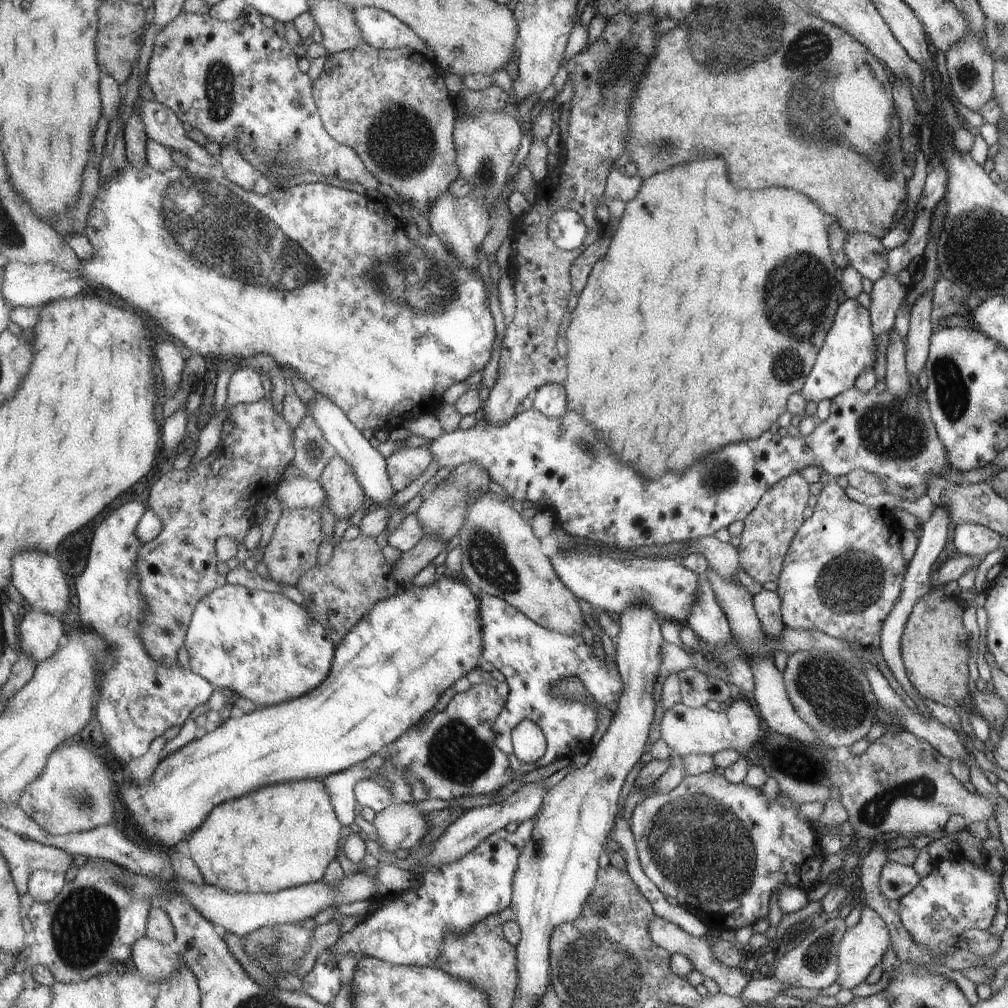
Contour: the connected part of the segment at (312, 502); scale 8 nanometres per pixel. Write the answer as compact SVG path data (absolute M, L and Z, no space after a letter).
M295 478L295 480L285 480L279 490L277 498L283 500L285 508L309 508L309 510L319 510L321 514L321 532L333 540L333 528L337 522L337 514L331 508L331 498L329 490L321 480L313 478Z

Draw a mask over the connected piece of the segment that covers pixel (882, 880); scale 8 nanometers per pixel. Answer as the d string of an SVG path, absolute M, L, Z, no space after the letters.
M893 862L883 864L877 878L877 890L885 900L899 900L907 896L907 892L913 892L917 884L919 874L913 866L899 866Z

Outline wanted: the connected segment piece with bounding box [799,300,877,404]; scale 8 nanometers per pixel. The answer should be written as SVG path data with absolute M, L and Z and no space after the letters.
M845 300L839 306L839 312L835 316L831 330L827 332L819 358L815 360L815 368L811 368L811 376L807 376L807 382L799 390L799 396L807 404L835 400L835 396L839 396L841 392L855 388L855 380L859 374L873 368L875 352L877 352L877 346L875 346L875 334L871 328L869 310L859 306L855 300Z

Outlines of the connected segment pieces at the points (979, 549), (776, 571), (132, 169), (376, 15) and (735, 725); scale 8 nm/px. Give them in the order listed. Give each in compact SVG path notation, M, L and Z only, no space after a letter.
M959 522L953 528L953 538L951 538L957 554L965 556L981 556L981 554L991 554L997 546L1001 546L999 534L993 530L973 524L973 522Z
M793 472L791 476L779 480L763 500L759 500L759 506L751 516L743 520L745 528L739 534L739 568L747 574L747 578L765 584L765 582L777 582L783 574L783 562L787 560L787 552L791 552L791 540L795 540L795 532L803 528L803 510L807 504L809 492L805 480Z
M127 160L127 166L119 174L113 174L111 178L101 182L101 192L97 194L97 200L87 218L87 236L91 238L91 244L95 246L97 254L91 260L81 260L75 270L59 268L53 262L11 262L5 272L3 288L3 294L11 302L11 306L41 308L55 300L71 300L79 294L85 294L89 290L89 284L107 288L111 294L121 296L125 304L139 308L139 312L147 312L147 316L157 318L163 330L167 330L177 344L185 344L191 352L203 354L205 358L213 354L219 354L223 358L235 354L241 358L251 358L255 354L271 354L279 366L293 366L293 370L307 378L319 394L325 394L335 404L339 404L349 414L351 422L355 422L355 426L361 430L401 428L401 424L413 416L433 414L443 404L443 394L453 384L459 384L471 374L481 372L489 364L493 354L497 332L495 318L487 300L485 278L477 270L465 266L439 234L421 234L419 240L411 240L401 218L395 218L385 202L373 200L367 194L363 196L357 192L329 186L325 182L315 182L299 184L287 190L267 192L261 196L235 184L227 176L211 174L209 168L197 164L195 160L187 160L185 168L173 166L165 172L159 172L149 162L143 168L137 168L137 164Z
M357 8L355 16L363 32L365 44L377 50L415 48L417 52L421 52L423 56L435 62L435 56L437 56L435 50L395 14L381 10L381 8Z
M741 694L735 696L735 700L725 706L721 712L711 712L709 708L687 708L685 704L673 704L665 710L661 722L659 722L659 736L667 744L671 752L677 752L679 758L691 756L691 754L717 754L725 748L733 750L749 750L759 742L761 726L755 716L755 712L749 708L747 702L743 702Z

